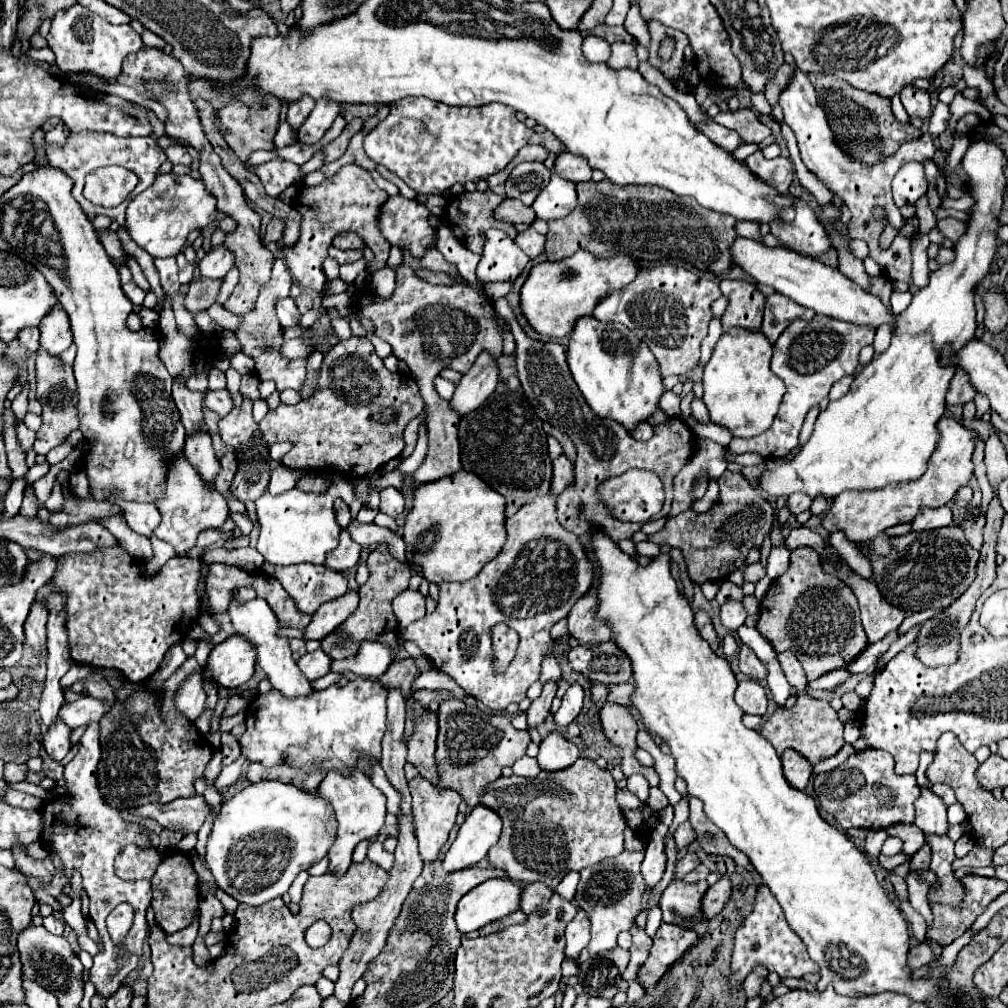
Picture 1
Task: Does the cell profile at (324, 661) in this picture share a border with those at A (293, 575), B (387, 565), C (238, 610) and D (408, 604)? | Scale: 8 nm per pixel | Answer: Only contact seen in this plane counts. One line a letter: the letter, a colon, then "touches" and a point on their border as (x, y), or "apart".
A: apart
B: touches (326, 654)
C: touches (303, 672)
D: apart

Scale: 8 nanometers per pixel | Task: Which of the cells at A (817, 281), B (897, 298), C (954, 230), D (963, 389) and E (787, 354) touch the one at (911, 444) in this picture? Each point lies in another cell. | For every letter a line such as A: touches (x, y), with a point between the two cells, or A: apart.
A: touches (895, 324)
B: touches (907, 307)
C: touches (963, 233)
D: touches (948, 387)
E: touches (774, 457)

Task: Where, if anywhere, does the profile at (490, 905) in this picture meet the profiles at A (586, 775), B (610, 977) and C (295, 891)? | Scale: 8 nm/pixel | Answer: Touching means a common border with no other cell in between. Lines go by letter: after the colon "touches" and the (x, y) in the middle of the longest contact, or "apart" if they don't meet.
A: touches (514, 880)
B: apart
C: apart

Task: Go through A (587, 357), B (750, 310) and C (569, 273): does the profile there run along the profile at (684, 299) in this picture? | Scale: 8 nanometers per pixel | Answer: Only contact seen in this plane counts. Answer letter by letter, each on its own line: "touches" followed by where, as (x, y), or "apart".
A: touches (637, 336)
B: touches (719, 287)
C: touches (615, 290)

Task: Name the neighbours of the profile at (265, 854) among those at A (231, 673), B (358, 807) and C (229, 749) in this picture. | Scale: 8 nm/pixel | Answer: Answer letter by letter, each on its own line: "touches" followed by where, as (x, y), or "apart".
A: apart
B: touches (334, 818)
C: apart

